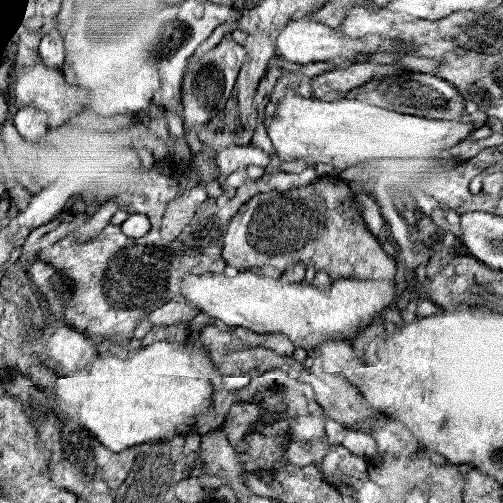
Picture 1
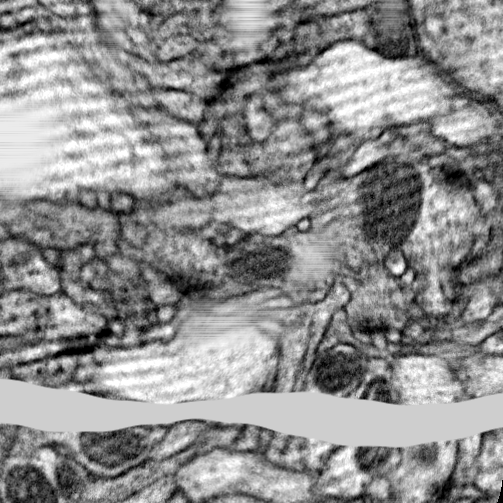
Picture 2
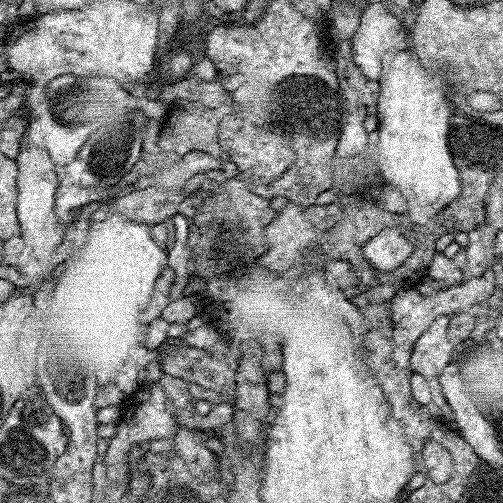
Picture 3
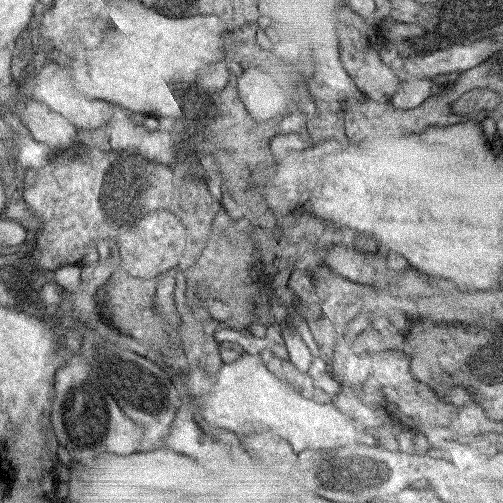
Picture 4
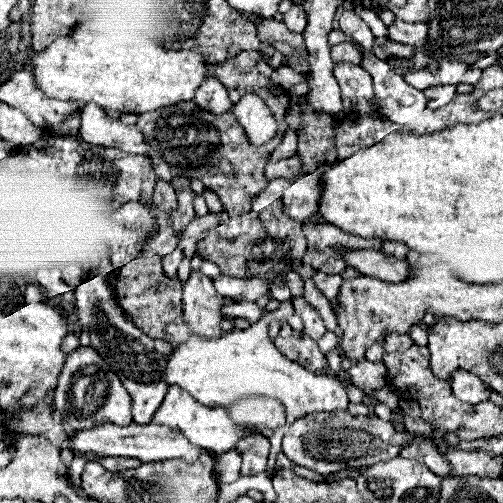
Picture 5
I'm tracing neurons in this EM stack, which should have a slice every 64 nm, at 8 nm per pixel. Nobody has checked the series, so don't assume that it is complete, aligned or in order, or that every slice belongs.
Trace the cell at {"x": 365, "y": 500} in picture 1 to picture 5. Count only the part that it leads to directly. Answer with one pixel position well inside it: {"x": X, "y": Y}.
{"x": 357, "y": 94}

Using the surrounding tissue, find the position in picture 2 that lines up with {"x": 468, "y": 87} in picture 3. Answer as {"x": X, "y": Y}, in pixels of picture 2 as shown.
{"x": 447, "y": 38}

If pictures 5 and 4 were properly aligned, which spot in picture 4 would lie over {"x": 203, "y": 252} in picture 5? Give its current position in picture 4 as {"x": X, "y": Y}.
{"x": 196, "y": 277}

